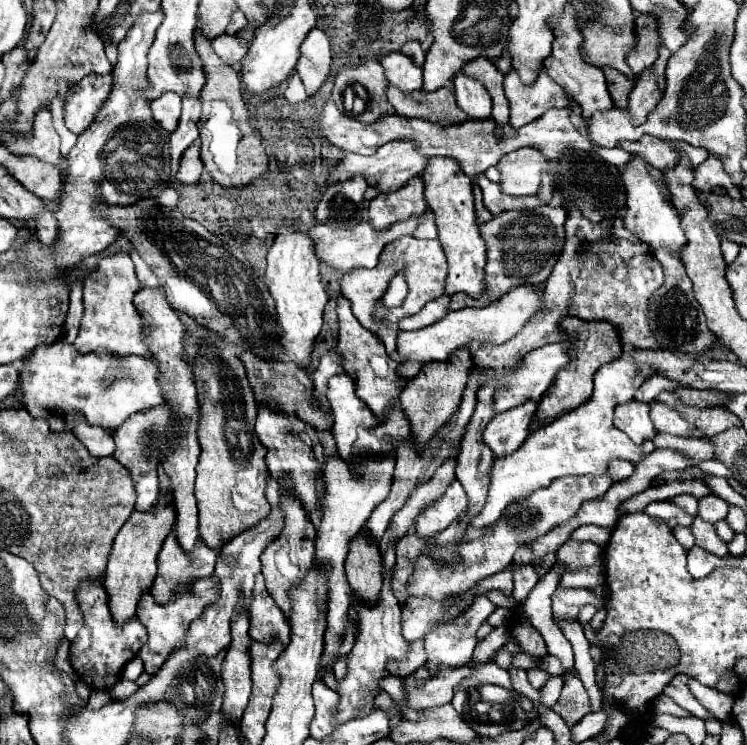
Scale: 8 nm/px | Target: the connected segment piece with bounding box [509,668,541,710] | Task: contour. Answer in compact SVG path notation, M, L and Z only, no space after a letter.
M511 668L509 674L511 674L511 684L513 684L515 692L517 692L517 694L523 694L523 696L527 696L527 698L531 698L533 704L535 704L535 710L537 710L537 706L541 706L541 702L539 702L539 692L529 684L527 672L525 672L525 670L519 670L519 668Z

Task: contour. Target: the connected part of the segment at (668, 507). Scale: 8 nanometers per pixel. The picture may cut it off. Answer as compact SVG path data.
M651 502L645 512L651 516L651 518L661 518L661 520L669 520L675 518L679 522L679 526L691 526L693 518L689 514L685 514L681 508L677 508L675 504L671 502Z

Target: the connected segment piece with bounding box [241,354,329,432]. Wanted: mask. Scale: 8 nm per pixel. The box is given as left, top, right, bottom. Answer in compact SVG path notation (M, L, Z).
M241 356L247 378L251 382L251 388L257 396L257 400L267 398L269 402L277 402L279 408L283 408L289 414L297 414L301 420L305 420L309 426L313 426L317 432L329 432L329 404L317 406L313 402L313 380L311 376L299 368L295 362L277 362L277 360L265 360L259 356Z

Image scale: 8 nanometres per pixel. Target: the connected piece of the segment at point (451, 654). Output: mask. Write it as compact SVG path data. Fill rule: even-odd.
M479 594L461 622L449 622L449 626L427 634L425 666L465 666L477 644L475 632L493 614L493 610L495 604L485 594Z

